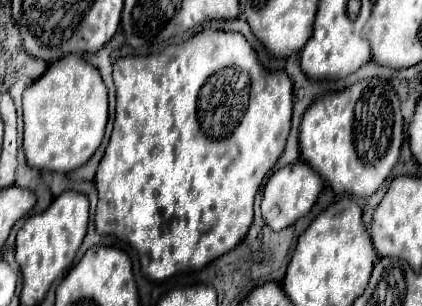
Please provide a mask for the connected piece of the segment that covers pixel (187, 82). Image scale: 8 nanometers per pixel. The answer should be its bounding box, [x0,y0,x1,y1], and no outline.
[95,28,293,282]

